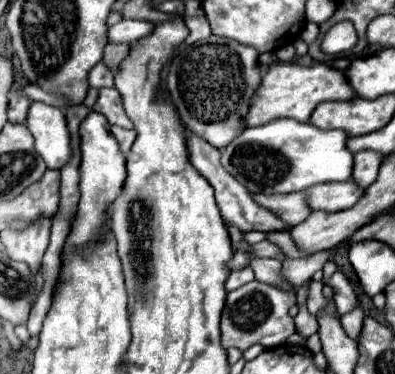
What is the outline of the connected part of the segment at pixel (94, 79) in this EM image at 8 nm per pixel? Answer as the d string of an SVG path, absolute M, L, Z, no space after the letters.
M98 62L90 74L88 74L88 84L92 88L100 88L100 86L114 86L114 74L112 70L104 64L104 62Z

